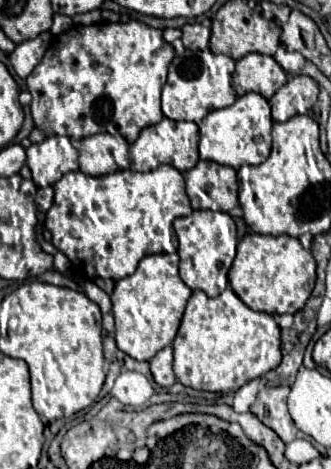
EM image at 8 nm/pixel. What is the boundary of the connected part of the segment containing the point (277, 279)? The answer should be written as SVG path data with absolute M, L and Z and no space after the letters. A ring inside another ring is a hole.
M247 234L237 246L237 256L229 270L229 284L251 310L295 314L305 306L315 286L315 260L293 236Z

